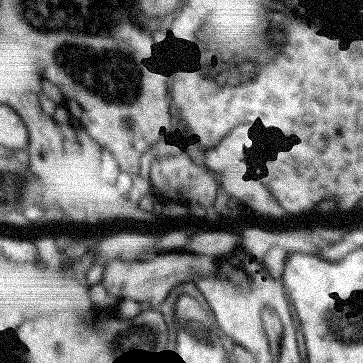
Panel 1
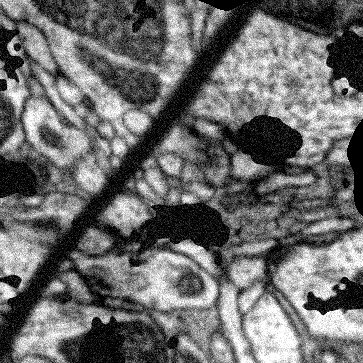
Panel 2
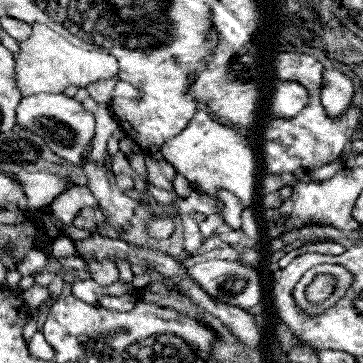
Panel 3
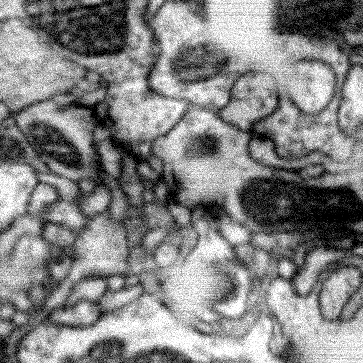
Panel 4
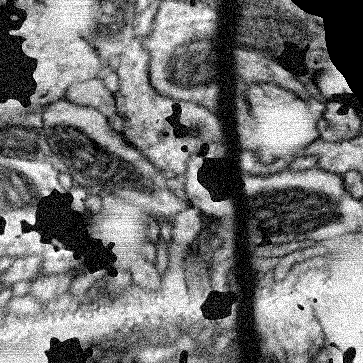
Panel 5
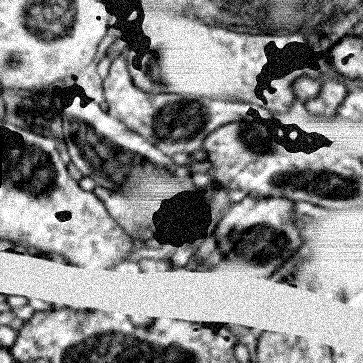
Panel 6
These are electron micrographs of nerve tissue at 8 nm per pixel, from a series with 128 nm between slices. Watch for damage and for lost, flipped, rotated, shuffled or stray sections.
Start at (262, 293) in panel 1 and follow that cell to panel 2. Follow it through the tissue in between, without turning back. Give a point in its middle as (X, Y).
(278, 347)

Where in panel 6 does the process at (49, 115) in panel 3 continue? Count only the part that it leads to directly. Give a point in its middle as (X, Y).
(110, 153)

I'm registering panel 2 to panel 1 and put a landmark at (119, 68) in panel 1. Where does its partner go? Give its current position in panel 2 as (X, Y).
(138, 78)

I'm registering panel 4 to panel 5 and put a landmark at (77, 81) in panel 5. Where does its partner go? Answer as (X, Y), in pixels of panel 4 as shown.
(63, 86)

